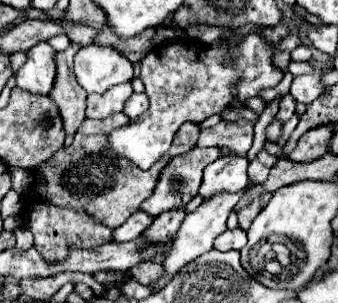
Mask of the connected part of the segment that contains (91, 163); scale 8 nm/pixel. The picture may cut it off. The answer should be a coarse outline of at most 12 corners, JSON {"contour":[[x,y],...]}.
{"contour":[[184,123],[168,157],[142,171],[106,135],[74,137],[34,175],[34,195],[120,227],[154,193],[160,171],[196,147]]}

